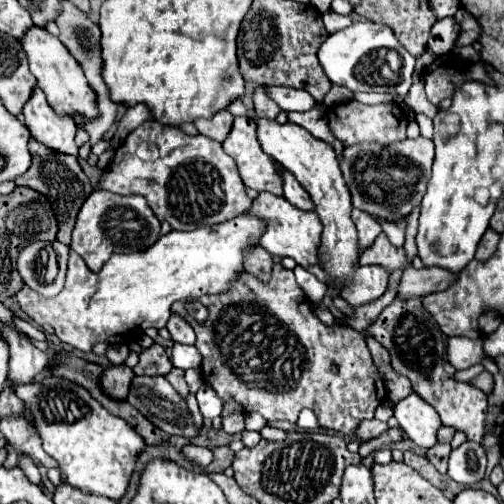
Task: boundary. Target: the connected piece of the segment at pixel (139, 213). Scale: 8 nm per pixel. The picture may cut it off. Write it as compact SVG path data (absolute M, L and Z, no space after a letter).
M95 189L83 203L73 229L71 249L79 253L91 271L99 271L113 253L135 253L151 247L159 237L159 219L143 197L123 197Z

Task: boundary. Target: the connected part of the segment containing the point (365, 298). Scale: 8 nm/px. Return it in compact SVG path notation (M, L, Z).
M365 265L365 267L357 269L353 285L347 287L341 293L341 297L349 305L359 307L359 305L365 305L365 303L371 303L371 301L379 299L385 293L387 283L389 283L389 271L385 267Z

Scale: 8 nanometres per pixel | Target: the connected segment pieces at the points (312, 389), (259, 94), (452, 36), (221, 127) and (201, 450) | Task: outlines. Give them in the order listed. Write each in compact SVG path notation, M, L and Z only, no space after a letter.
M281 263L273 265L269 281L263 281L247 271L239 273L227 291L217 295L201 297L209 311L209 317L199 323L195 321L185 305L187 301L173 303L173 311L187 317L197 333L197 351L203 357L201 373L205 385L209 385L223 399L221 419L233 413L261 413L269 423L271 421L289 421L297 423L299 413L307 407L311 409L321 427L335 429L343 435L351 435L361 419L371 419L375 409L385 401L387 391L379 369L375 367L365 337L351 327L327 327L311 309L311 301L297 285L291 269L285 269Z
M255 89L255 93L253 93L253 103L255 103L257 119L263 119L263 117L265 117L265 119L275 119L277 113L281 111L279 105L277 105L273 99L269 99L263 89Z
M445 17L445 19L439 19L435 21L435 25L431 27L431 35L429 35L429 41L427 41L427 47L441 55L441 53L449 53L455 45L455 39L457 39L457 33L459 33L459 25L455 23L453 17Z
M223 109L223 111L217 111L209 119L195 119L193 123L199 133L203 133L215 141L223 141L227 137L227 131L231 131L233 115L227 109Z
M187 445L187 447L183 447L183 455L187 457L187 459L191 459L197 467L201 467L201 469L205 469L209 463L211 463L211 451L207 449L207 447L197 447L197 445Z

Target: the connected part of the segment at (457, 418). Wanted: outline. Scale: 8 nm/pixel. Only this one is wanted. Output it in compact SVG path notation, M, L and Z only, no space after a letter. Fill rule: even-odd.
M419 297L395 299L393 305L383 309L369 333L389 351L391 367L395 373L405 375L413 391L419 393L441 417L443 425L465 431L467 439L483 441L487 433L487 395L473 387L473 383L455 381L457 369L447 361L447 335L441 333L437 321L423 307Z

